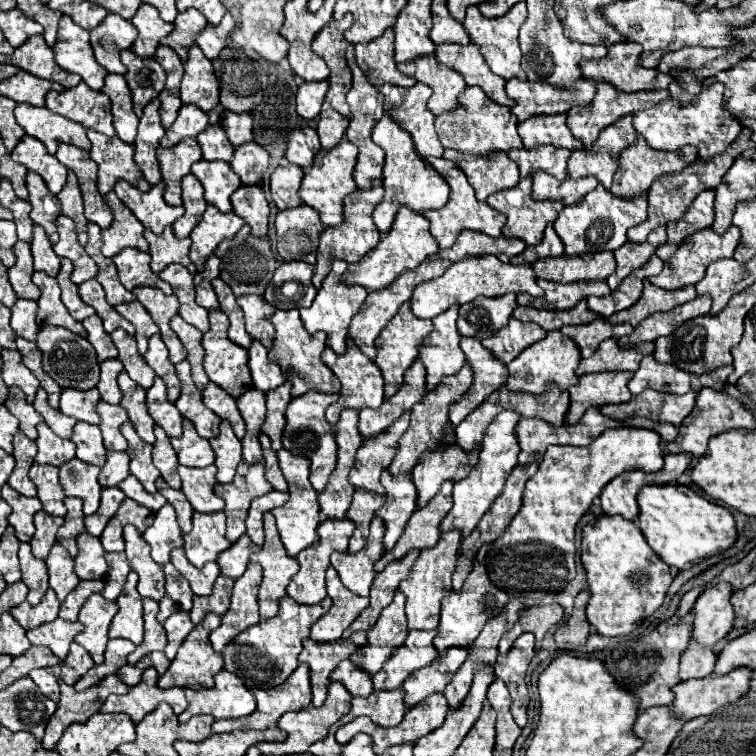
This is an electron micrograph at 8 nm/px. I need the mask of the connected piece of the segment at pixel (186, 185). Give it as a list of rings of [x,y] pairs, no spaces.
[[[186,174],[182,178],[182,200],[184,200],[184,208],[186,214],[182,218],[178,218],[174,222],[174,234],[178,238],[186,238],[190,236],[192,228],[200,222],[204,210],[206,210],[206,200],[204,200],[204,188],[200,184],[200,180],[192,174]]]

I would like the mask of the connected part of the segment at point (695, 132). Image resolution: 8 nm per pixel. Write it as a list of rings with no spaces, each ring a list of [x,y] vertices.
[[[722,84],[704,86],[700,96],[694,102],[690,102],[688,108],[686,106],[682,108],[674,98],[666,98],[666,100],[658,102],[658,106],[652,106],[650,110],[636,112],[632,124],[634,124],[636,132],[642,134],[646,138],[646,142],[656,150],[678,150],[680,146],[692,144],[698,148],[700,158],[712,158],[712,154],[724,152],[730,146],[730,142],[734,138],[738,138],[738,134],[742,130],[740,120],[722,106],[722,92],[724,92]]]

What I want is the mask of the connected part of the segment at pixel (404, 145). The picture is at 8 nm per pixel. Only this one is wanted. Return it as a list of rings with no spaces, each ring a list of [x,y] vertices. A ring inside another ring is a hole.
[[[384,116],[372,132],[372,140],[376,146],[380,146],[386,152],[386,164],[384,164],[384,174],[382,174],[382,188],[384,188],[384,198],[376,206],[372,218],[376,228],[386,234],[394,222],[394,216],[400,206],[408,206],[414,212],[424,212],[424,210],[436,210],[448,202],[448,186],[432,166],[416,152],[412,138],[400,124],[396,124],[394,118]]]

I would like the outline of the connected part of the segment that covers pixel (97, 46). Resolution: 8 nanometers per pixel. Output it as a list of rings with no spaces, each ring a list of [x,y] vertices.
[[[108,14],[96,28],[90,30],[90,44],[94,56],[102,68],[112,74],[124,74],[124,64],[120,62],[120,52],[130,48],[136,40],[136,28],[122,16]]]

